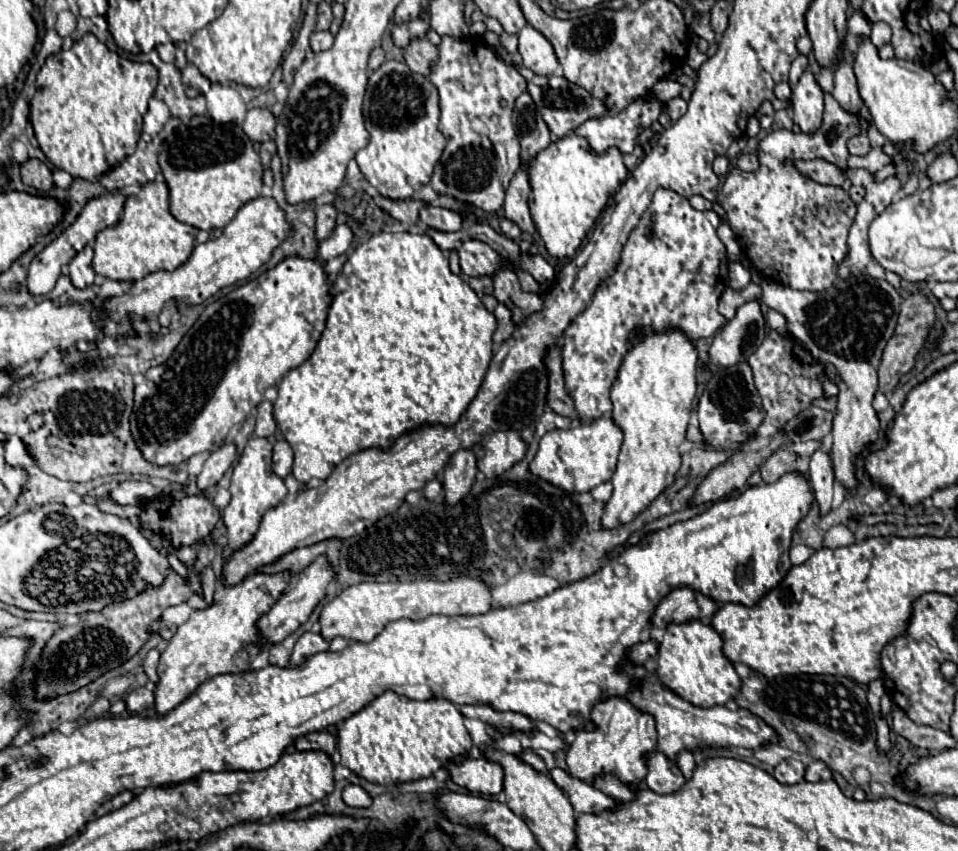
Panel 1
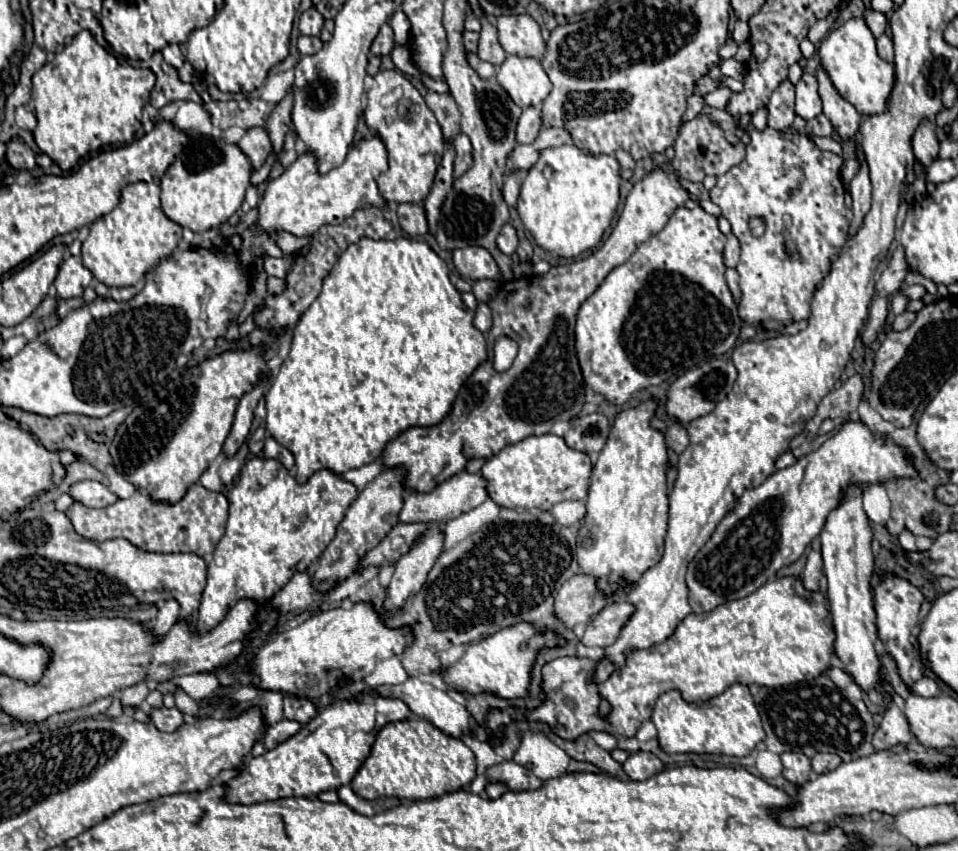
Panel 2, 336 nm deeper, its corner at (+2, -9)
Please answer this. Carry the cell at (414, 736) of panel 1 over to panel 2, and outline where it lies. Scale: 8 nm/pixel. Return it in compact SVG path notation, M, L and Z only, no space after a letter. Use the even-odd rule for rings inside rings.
M409 718L387 724L371 748L369 758L355 774L351 788L365 800L399 798L401 802L437 798L467 788L475 778L475 754L461 738L437 730L425 718Z

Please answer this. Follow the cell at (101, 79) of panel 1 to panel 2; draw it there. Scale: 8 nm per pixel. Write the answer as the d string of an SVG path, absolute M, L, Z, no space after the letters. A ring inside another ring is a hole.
M79 32L53 62L33 76L33 104L37 126L35 142L61 170L71 170L81 158L103 146L123 146L135 140L141 128L141 110L155 86L151 70L133 68L95 42L91 32Z

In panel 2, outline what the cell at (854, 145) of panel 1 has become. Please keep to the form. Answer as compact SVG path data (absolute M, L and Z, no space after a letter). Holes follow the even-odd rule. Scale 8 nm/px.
M819 114L817 118L809 120L809 122L807 122L807 128L809 128L809 132L815 134L815 136L831 136L831 134L833 134L833 126L831 126L831 122L827 120L825 114Z

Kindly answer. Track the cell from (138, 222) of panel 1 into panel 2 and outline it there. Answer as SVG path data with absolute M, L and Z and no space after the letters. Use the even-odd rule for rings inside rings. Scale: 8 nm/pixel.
M153 182L127 184L121 190L119 204L91 224L89 236L81 246L83 266L93 272L97 280L107 286L133 286L143 280L161 258L167 258L181 240L181 226L171 222L161 210L159 186Z

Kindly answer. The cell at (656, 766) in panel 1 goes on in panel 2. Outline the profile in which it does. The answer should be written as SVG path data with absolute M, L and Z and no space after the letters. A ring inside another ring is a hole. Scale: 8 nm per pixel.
M635 752L623 762L623 770L631 780L647 780L663 770L663 762L651 752Z

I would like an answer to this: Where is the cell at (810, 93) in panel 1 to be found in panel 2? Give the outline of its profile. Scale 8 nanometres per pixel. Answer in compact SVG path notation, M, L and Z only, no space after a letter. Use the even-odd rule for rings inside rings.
M803 72L801 80L795 84L795 112L809 120L821 114L821 98L817 94L817 78Z

